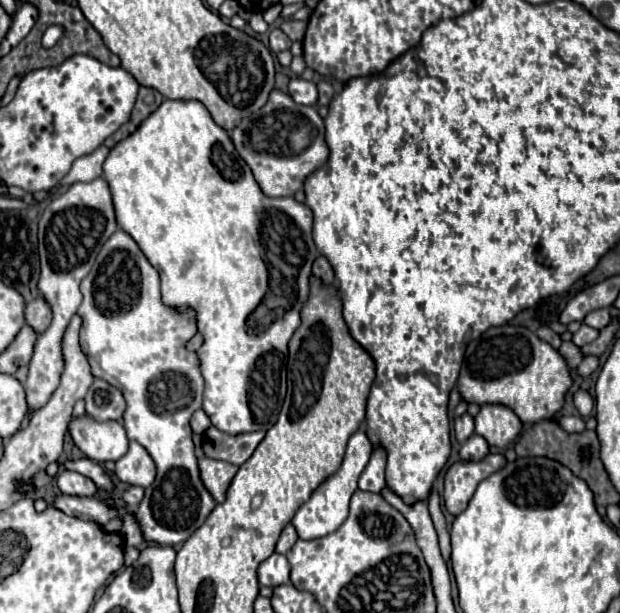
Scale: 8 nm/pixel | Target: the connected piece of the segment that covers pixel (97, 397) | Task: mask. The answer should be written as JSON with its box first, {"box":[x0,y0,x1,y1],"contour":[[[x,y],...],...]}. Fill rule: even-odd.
{"box":[85,379,125,421],"contour":[[[95,379],[85,395],[85,409],[87,415],[95,421],[119,421],[125,411],[125,399],[119,389],[111,387],[101,379]]]}

